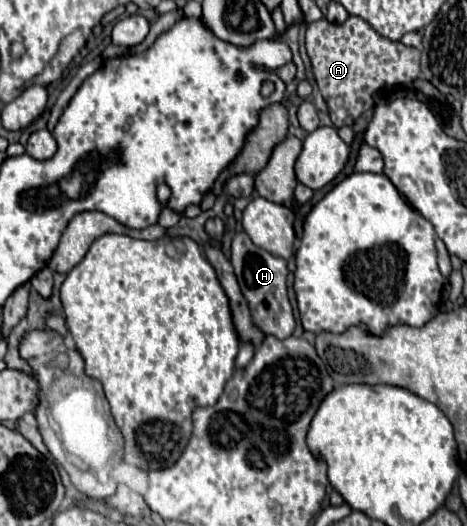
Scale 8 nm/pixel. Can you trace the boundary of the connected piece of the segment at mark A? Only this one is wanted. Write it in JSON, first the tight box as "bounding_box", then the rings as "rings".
{"bounding_box":[306,16,418,128],"rings":[[[348,16],[342,24],[332,24],[326,18],[308,24],[306,50],[312,60],[316,84],[330,108],[330,118],[336,128],[352,126],[366,110],[372,108],[372,96],[380,88],[410,84],[418,78],[418,50],[402,42],[386,42],[374,34],[362,18]]]}

